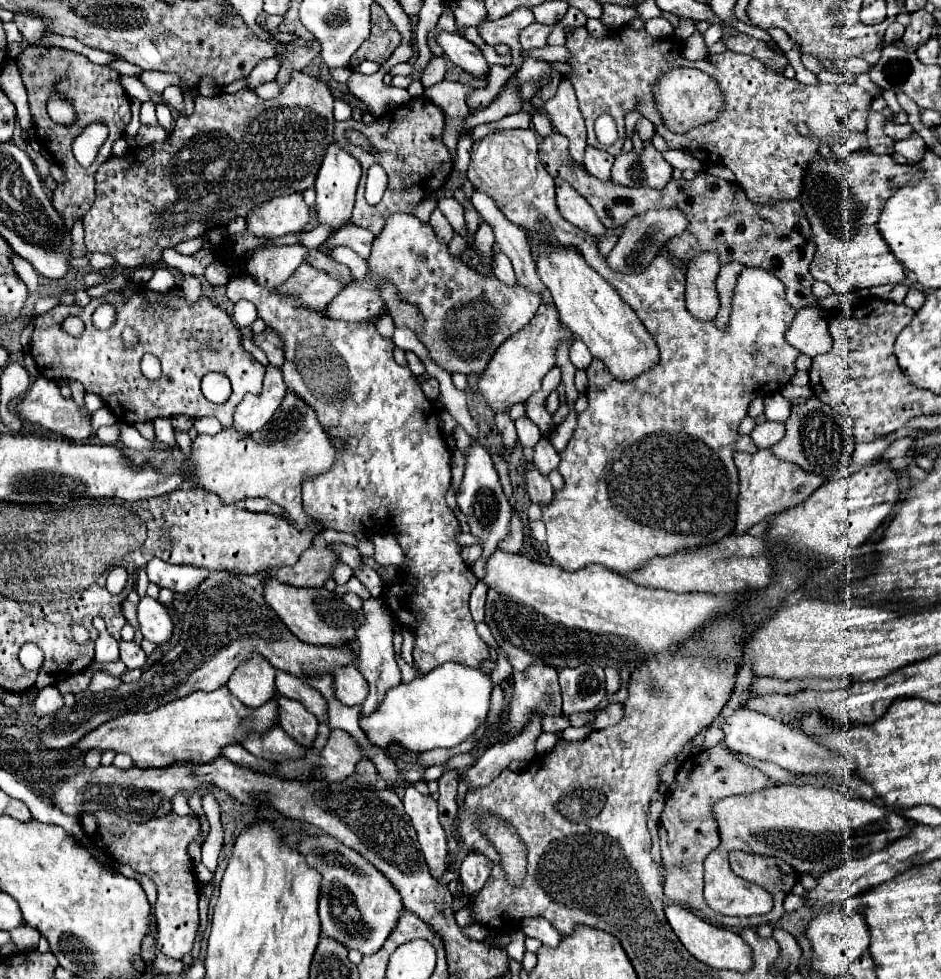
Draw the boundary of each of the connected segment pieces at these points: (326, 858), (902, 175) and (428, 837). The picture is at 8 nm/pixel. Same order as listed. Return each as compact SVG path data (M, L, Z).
M312 833L306 841L298 843L298 851L306 855L310 867L322 873L322 889L320 889L320 921L322 933L338 939L348 949L358 949L364 955L376 953L386 941L388 933L394 929L398 911L402 909L402 899L390 881L384 879L380 871L376 871L362 855L354 849L338 843L330 835Z
M860 151L860 157L852 161L854 173L852 163L848 161L814 157L806 167L800 193L800 203L816 241L816 255L810 273L816 281L828 283L836 293L852 293L862 287L886 283L898 285L906 279L904 265L896 259L890 247L886 247L876 223L886 199L894 193L894 187L902 189L924 179L924 171L916 163L898 165L892 155Z
M414 785L408 787L402 801L404 810L418 833L418 841L422 845L422 853L426 857L430 873L434 877L442 875L442 871L446 869L448 843L446 843L446 833L442 831L442 825L438 821L436 801L430 795L418 793Z

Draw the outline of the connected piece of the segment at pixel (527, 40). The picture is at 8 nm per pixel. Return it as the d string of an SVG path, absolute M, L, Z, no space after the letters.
M556 21L554 25L542 25L542 23L532 23L528 25L522 33L520 33L520 43L524 47L524 51L536 49L536 47L546 47L548 45L548 37L554 31L554 27L560 21Z

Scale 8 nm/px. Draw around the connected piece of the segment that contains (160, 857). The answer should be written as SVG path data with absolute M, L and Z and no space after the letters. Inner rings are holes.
M100 810L80 815L84 833L98 849L104 849L116 863L130 865L134 871L152 877L158 887L156 915L158 915L158 949L172 957L182 959L190 953L198 931L198 881L194 861L188 855L190 841L200 833L198 815L164 815L152 817L144 825L122 819L113 811Z

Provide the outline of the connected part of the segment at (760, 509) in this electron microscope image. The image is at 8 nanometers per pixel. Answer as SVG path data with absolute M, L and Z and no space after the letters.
M758 449L756 453L736 451L734 463L740 473L736 535L746 533L750 525L764 521L768 515L800 505L804 499L808 499L814 493L814 489L818 489L824 483L820 475L810 475L808 471L802 471L802 467L794 467L794 463L784 463L770 449Z

